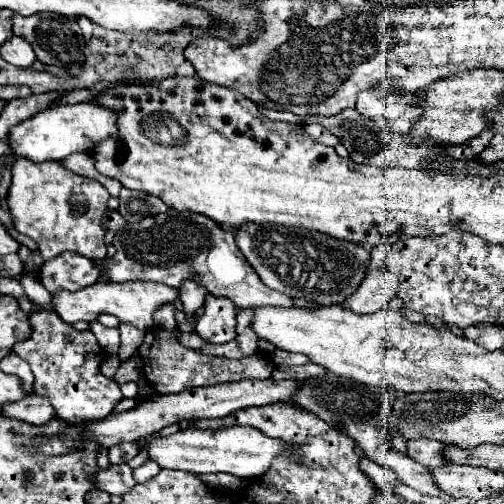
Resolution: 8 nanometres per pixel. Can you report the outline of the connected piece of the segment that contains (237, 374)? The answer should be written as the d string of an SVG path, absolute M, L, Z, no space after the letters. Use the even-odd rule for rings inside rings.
M151 327L147 329L145 341L139 347L139 355L145 361L143 365L145 379L159 395L171 395L171 393L181 393L183 389L231 383L241 379L269 379L275 369L271 357L265 353L255 353L251 357L241 357L241 359L219 359L215 355L205 355L199 349L183 347L179 335L181 335L179 329Z

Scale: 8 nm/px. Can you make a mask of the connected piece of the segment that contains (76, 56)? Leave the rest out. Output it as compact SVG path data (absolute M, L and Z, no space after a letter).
M37 13L35 17L15 17L11 15L11 23L13 23L13 33L23 37L35 51L37 59L43 65L59 65L59 67L67 67L67 69L79 69L85 61L85 39L83 33L77 25L75 19L67 19L67 17L47 17Z

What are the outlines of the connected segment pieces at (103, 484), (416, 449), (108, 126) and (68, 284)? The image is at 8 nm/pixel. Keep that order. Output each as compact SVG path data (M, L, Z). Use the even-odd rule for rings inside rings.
M111 465L109 469L99 469L95 475L95 487L111 495L123 495L135 487L133 469L129 465Z
M415 439L407 443L407 453L411 459L419 461L427 469L437 469L439 465L451 465L443 455L445 445L431 439Z
M77 103L77 105L55 105L35 117L11 127L9 145L17 157L27 157L35 163L65 159L71 153L89 153L99 145L99 141L113 137L117 131L117 113L113 109L103 109L97 103Z
M61 253L41 267L41 283L49 293L75 293L99 281L99 275L99 265L87 257L79 257L79 253Z

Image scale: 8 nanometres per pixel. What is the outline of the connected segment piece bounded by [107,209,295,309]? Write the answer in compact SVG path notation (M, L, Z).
M169 209L169 211L159 213L155 217L147 217L147 219L139 221L139 223L129 223L125 229L115 233L113 245L115 245L117 253L109 261L109 271L107 271L109 281L123 283L123 281L141 279L141 281L165 283L169 287L179 289L185 279L197 277L197 281L201 281L207 287L209 293L213 293L217 297L229 297L239 309L261 307L261 305L295 307L295 301L291 297L285 297L283 293L279 293L279 291L263 285L263 281L259 281L259 275L253 271L249 261L239 251L239 247L235 243L235 237L233 237L233 233L229 229L223 229L223 227L215 225L215 221L211 221L209 217L203 217L199 213Z

